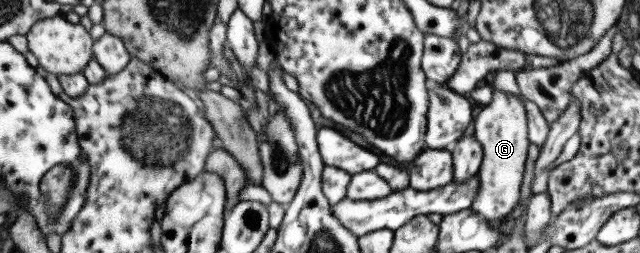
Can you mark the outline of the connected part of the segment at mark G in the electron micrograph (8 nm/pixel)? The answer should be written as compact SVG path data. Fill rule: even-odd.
M495 87L492 92L491 104L485 105L472 122L471 130L483 148L483 161L478 170L480 189L469 209L477 211L479 216L483 216L491 224L502 225L519 205L523 171L531 142L528 139L527 112L523 102L517 96L495 90Z

